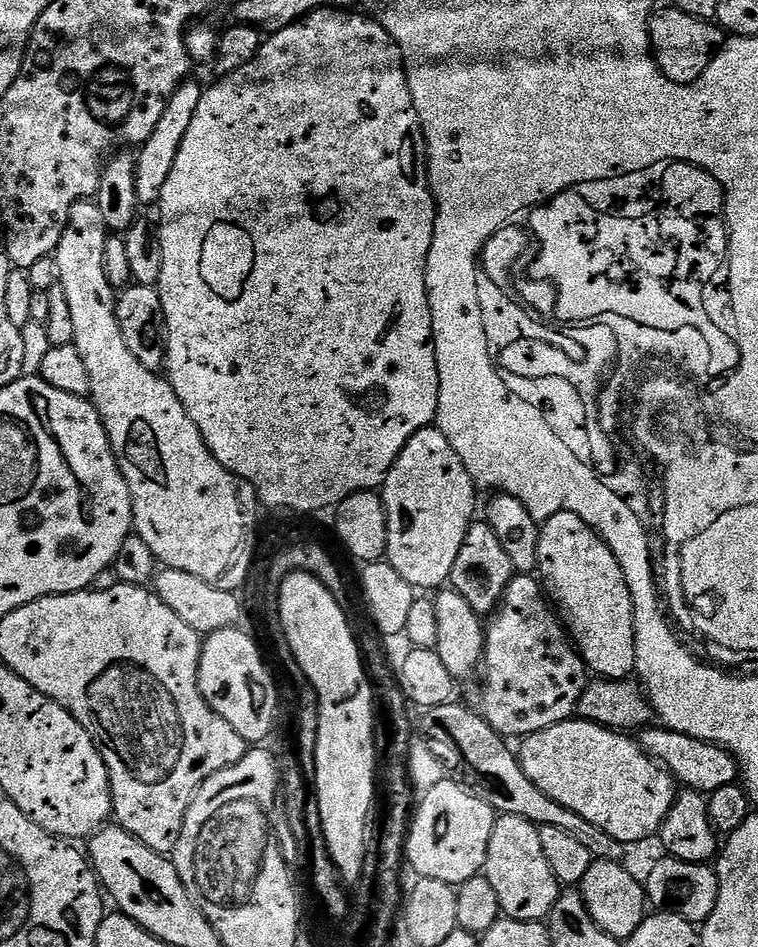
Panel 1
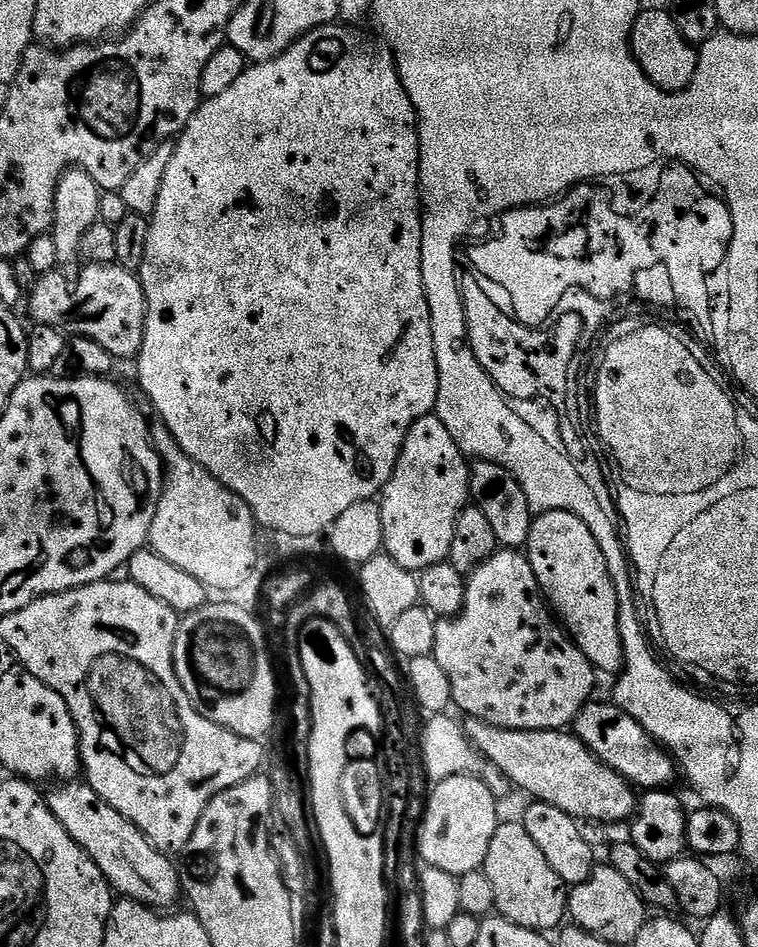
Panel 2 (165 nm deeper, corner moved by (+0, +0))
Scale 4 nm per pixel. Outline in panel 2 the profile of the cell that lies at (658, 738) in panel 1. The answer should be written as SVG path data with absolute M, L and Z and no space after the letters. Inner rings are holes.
M589 702L585 704L583 710L577 714L575 720L572 721L571 731L587 746L591 752L595 754L599 760L606 766L610 766L610 770L614 770L622 778L626 778L628 783L640 790L664 790L669 787L668 784L675 776L678 776L678 769L672 755L668 753L668 749L664 748L653 738L645 728L639 724L634 718L630 718L630 714L626 714L614 702L608 704L596 704L597 702Z

